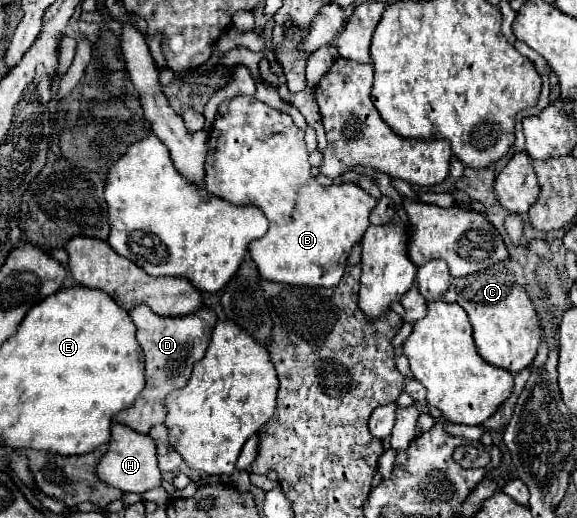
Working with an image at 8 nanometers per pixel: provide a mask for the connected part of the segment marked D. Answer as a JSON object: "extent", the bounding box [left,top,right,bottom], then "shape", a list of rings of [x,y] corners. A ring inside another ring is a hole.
{"extent":[116,304,216,434],"shape":[[[140,304],[130,312],[130,316],[136,324],[136,340],[142,346],[146,358],[146,388],[136,398],[132,408],[116,414],[116,422],[132,426],[140,434],[148,434],[152,426],[162,424],[166,418],[166,396],[182,388],[192,374],[192,366],[204,358],[210,342],[210,332],[216,324],[216,314],[210,308],[202,308],[196,314],[164,318],[154,314],[148,306]]]}

